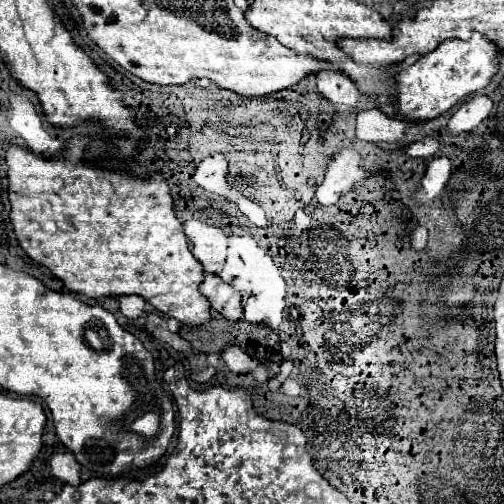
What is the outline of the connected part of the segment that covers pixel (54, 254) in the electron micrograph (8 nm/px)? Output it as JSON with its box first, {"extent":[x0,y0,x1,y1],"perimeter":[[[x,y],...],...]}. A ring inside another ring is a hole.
{"extent":[7,137,211,327],"perimeter":[[[73,137],[67,157],[61,159],[41,159],[17,145],[11,145],[7,151],[11,223],[21,249],[35,263],[47,267],[73,293],[91,299],[139,295],[159,313],[177,319],[181,325],[199,327],[211,321],[211,305],[199,293],[199,285],[205,279],[203,265],[189,251],[163,175],[155,173],[151,179],[133,179],[127,173],[85,165],[81,155],[87,143],[89,137]]]}

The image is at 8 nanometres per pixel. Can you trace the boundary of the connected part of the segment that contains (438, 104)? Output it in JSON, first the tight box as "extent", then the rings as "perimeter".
{"extent":[395,35,499,123],"perimeter":[[[471,35],[469,41],[459,41],[459,39],[451,39],[441,43],[435,51],[419,57],[417,63],[397,71],[395,75],[395,83],[397,83],[397,97],[395,97],[395,115],[397,117],[405,117],[407,121],[413,123],[425,123],[431,119],[437,119],[439,115],[447,113],[453,105],[457,105],[461,99],[465,99],[467,95],[485,89],[491,81],[491,77],[497,73],[497,61],[495,57],[499,55],[499,49],[489,43],[487,39],[483,39],[483,35]]]}

